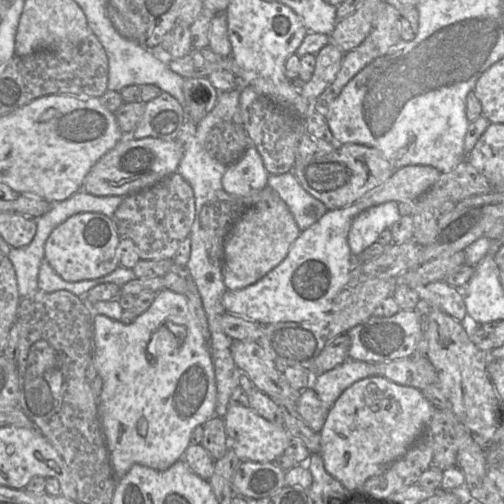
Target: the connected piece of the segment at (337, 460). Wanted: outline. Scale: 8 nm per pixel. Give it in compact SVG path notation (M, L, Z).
M375 375L349 386L327 412L320 431L321 455L326 471L348 491L382 473L402 457L423 433L435 407L421 390Z

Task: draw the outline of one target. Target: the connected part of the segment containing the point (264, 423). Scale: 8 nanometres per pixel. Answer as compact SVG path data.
M230 401L223 416L225 431L232 449L241 461L272 463L282 456L291 439L283 425L270 422L256 413L252 408Z

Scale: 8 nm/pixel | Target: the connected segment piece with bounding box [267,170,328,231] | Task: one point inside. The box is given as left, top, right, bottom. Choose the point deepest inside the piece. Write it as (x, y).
(306, 209)

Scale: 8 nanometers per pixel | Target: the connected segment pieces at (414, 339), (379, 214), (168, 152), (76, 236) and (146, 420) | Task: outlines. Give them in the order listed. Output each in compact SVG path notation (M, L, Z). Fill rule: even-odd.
M399 310L389 317L371 316L368 320L351 328L348 359L363 362L387 362L412 356L423 338L423 326L420 313L416 310Z
M389 201L358 214L348 233L348 245L352 255L361 253L377 241L379 234L400 218L398 202Z
M124 136L92 166L83 180L81 190L95 196L127 196L142 191L175 173L183 154L184 149L175 140Z
M97 212L75 214L51 232L45 242L44 259L66 281L100 278L119 267L117 246L120 239L112 218Z
M162 289L151 306L130 324L104 315L93 316L93 364L102 379L98 414L116 480L134 464L165 470L182 458L194 428L215 415L217 384L208 341L189 311L187 297Z

